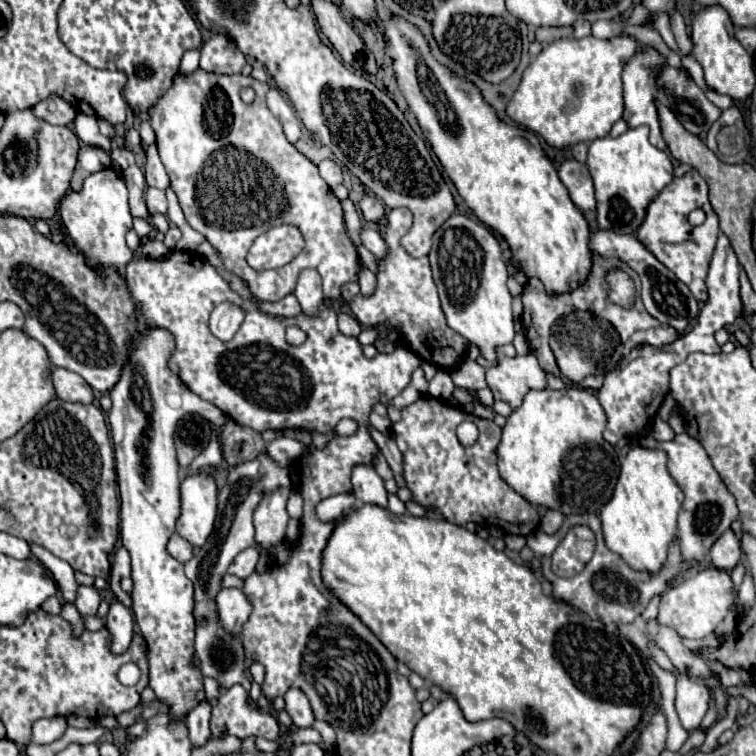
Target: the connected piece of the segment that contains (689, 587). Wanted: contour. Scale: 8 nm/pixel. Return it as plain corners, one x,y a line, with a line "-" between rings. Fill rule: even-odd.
706,568
690,574
682,584
670,588
660,596
658,606
658,624
674,628
682,638
706,638
710,636
722,618
728,612
728,606
734,602
734,584
728,572
718,568

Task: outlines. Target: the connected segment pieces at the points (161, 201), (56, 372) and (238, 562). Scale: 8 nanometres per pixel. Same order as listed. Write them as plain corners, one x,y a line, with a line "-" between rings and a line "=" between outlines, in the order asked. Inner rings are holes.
148,188
144,198
146,198
146,204
148,204
150,214
166,214
168,202
166,202
166,194
164,194
164,190
158,190
158,188
=
52,368
50,376
52,376
56,396
60,400
82,402
82,404
90,404
94,400
94,392
86,384
86,380
82,380
82,376
74,374
70,370
64,370
64,368
=
246,548
246,550
242,550
242,552
234,558
234,562
230,564
228,574
234,574
234,576
238,576
238,578
248,578
248,576
254,572
254,568
256,568
258,556
260,556
258,548

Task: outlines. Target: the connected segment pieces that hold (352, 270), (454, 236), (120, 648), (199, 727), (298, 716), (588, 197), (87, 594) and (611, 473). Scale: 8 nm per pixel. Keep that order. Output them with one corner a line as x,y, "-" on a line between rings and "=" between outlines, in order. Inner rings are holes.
196,68
192,74
176,74
172,86
158,98
152,108
150,124
156,132
156,146
170,176
170,186
184,210
186,222
202,236
206,236
206,240
220,252
224,266
246,280
250,292
258,300
278,302
286,294
294,292
296,278
304,268
316,268
322,276
324,296
338,300
340,286
358,278
358,252
346,234
338,198
322,180
316,164
310,162
286,140
282,124
278,124
278,120
274,120
274,114
266,108
268,90
270,86
266,82
258,82
252,76
242,74
210,74
202,68
-
244,86
252,86
256,90
256,100
252,104
244,104
240,100
240,88
-
278,224
294,224
302,230
306,240
302,254
298,254
290,264
278,270
252,270
246,264
246,254
254,238
=
464,214
450,216
434,234
430,266
448,326
470,344
476,344
482,356
496,362
498,356
494,348
512,342
514,320
512,296
506,288
508,266
502,260
502,250
494,232
=
114,602
106,616
106,628
112,636
112,644
110,644
112,654
124,654
134,638
132,612
126,606
122,606
120,602
=
200,700
198,706
186,716
190,740
194,746
202,746
210,738
210,712
212,706
206,700
=
290,688
284,696
286,700
286,712
290,714
294,726
298,728
308,728
312,726
314,722
314,714
312,714
312,708
310,708
310,702
306,698
306,694
298,688
=
566,160
560,170
560,180
568,188
572,202
580,210
594,210
596,208
596,198
594,198
594,184
590,178
590,172
586,164
580,164
576,160
=
80,586
74,606
82,616
96,616
100,606
100,594
94,586
=
568,386
562,390
530,390
524,396
522,406
514,408
506,418
506,426
502,428
502,438
498,444
498,468
504,482
514,488
528,502
556,508
564,514
582,514
594,512
600,514
600,508
610,500
614,484
618,480
616,450
602,438
606,426
606,414
598,404
598,398
592,390

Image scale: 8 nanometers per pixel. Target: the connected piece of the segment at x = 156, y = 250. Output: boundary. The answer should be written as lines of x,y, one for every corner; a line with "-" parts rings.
148,240
142,244
142,254
148,258
164,258
170,250
160,240

